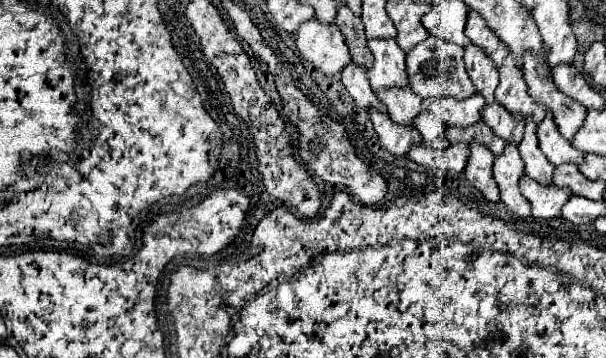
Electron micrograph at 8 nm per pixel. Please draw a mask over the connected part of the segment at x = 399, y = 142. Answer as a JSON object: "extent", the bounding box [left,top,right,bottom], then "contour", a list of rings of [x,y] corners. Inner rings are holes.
{"extent":[369,111,421,157],"contour":[[[369,111],[371,123],[379,135],[379,143],[393,155],[405,157],[407,151],[415,145],[421,145],[421,135],[419,131],[411,127],[397,125],[387,113],[383,111]]]}

